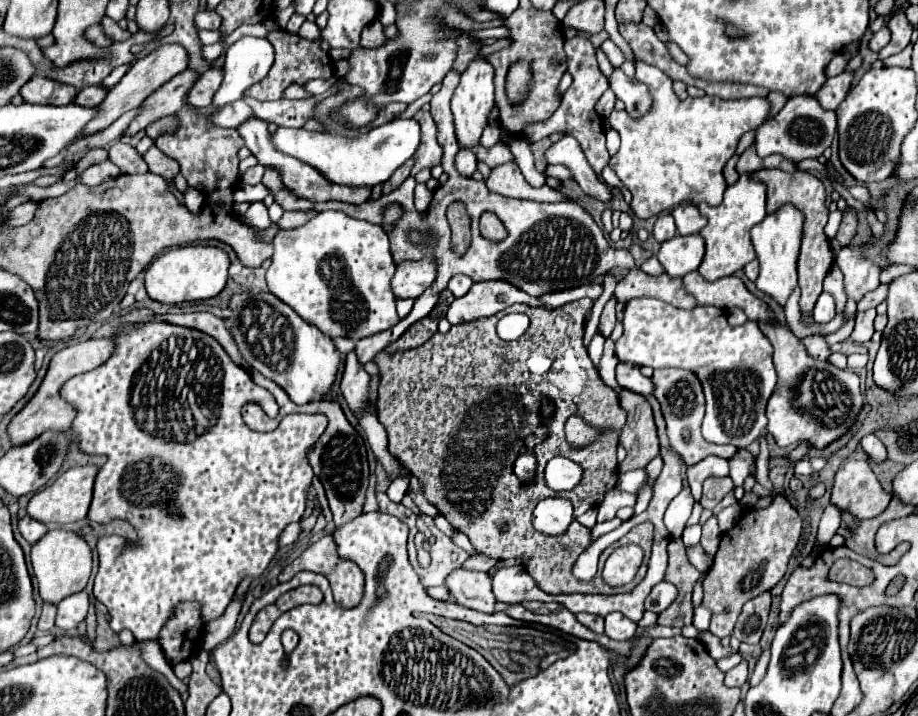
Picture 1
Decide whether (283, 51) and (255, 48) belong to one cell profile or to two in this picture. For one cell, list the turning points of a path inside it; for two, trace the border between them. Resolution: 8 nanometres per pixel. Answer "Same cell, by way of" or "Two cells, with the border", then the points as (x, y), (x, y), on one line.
Two cells, with the border (244, 96), (246, 89), (262, 81), (272, 68), (274, 48), (266, 38)

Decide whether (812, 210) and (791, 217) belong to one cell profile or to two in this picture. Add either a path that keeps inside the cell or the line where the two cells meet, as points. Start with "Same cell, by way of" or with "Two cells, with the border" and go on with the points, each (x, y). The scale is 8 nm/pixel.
Two cells, with the border (767, 214), (775, 213), (780, 207), (787, 204), (794, 205), (794, 207), (797, 207), (802, 212), (802, 242), (796, 265), (798, 288)

